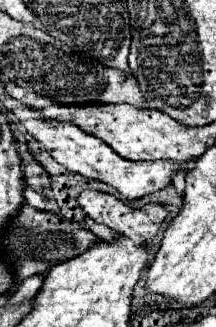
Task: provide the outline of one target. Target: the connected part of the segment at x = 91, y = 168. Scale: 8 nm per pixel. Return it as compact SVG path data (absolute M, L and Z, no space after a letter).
M22 108L20 112L16 112L16 116L24 124L24 128L38 142L44 144L44 148L52 154L52 158L58 164L62 164L70 172L76 172L76 174L82 174L86 178L110 184L112 188L116 188L130 202L140 200L140 198L144 198L144 196L148 196L152 192L164 190L166 186L172 184L172 176L178 174L180 170L184 170L178 162L170 162L170 160L156 160L156 162L124 160L124 158L116 156L116 152L112 152L112 148L108 144L104 144L96 136L90 136L90 134L82 132L78 126L62 124L58 120L46 120L42 116L38 116L38 112L34 112L30 108Z

